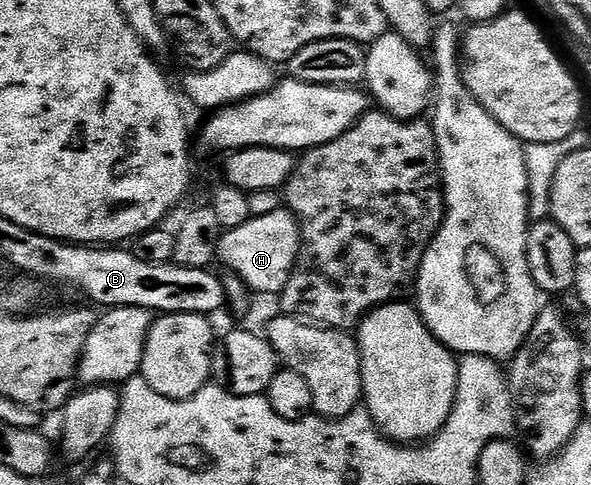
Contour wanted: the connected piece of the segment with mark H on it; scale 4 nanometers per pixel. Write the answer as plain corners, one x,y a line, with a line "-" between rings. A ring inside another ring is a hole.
287,209
278,212
270,212
270,216
258,216
249,218
246,224
242,224
233,230
224,230
220,235
220,249
218,251
219,265
224,265
225,271
241,278
252,292
257,295
272,294
278,296
286,288
286,284
292,275
292,269
296,267
296,258
300,255
300,226
296,217

